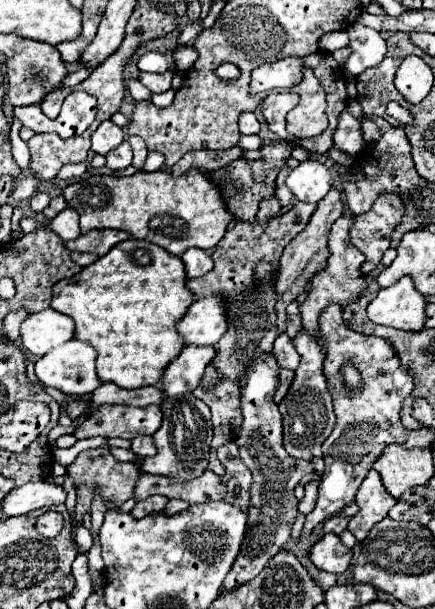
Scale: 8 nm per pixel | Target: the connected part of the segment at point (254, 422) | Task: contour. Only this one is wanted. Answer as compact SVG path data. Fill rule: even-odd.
M263 355L261 361L253 363L247 373L245 387L241 385L241 411L243 411L243 425L237 437L237 445L241 451L243 463L253 473L251 485L251 499L249 499L249 517L247 517L247 531L241 543L239 555L223 581L221 593L229 593L239 585L249 583L267 561L277 555L285 541L289 539L291 525L297 517L297 499L293 489L299 485L303 475L313 473L313 463L293 459L283 449L283 433L281 433L281 413L279 407L273 403L273 393L277 389L279 367L273 355Z

